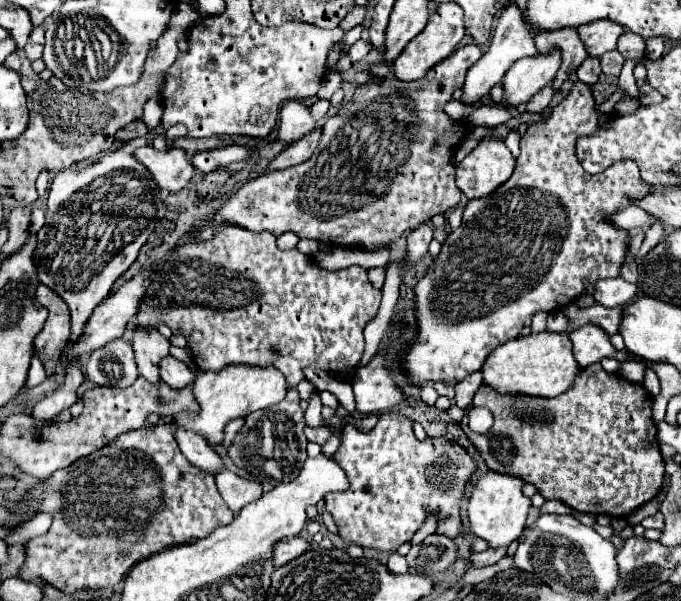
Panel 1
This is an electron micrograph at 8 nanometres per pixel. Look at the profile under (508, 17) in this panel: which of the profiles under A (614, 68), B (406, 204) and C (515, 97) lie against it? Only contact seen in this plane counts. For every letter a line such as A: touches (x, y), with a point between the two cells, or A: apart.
A: apart
B: touches (468, 69)
C: touches (516, 61)

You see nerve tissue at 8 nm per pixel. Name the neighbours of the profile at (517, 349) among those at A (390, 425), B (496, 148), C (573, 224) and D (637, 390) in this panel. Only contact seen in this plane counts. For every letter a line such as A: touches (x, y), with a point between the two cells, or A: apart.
A: apart
B: apart
C: touches (496, 348)
D: touches (531, 396)

